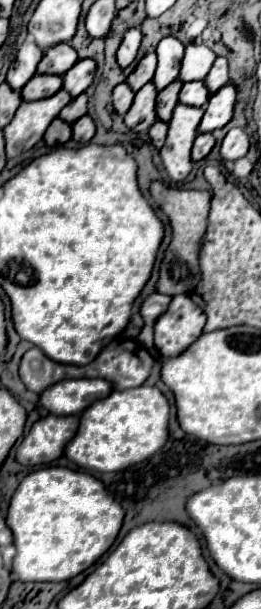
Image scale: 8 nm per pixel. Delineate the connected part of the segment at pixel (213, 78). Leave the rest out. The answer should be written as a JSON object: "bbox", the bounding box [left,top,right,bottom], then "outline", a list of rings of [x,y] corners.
{"bbox":[203,57,229,93],"outline":[[[217,57],[215,65],[211,65],[211,73],[207,73],[207,77],[203,79],[209,93],[215,93],[219,87],[229,83],[229,73],[227,73],[227,59],[225,57]]]}

